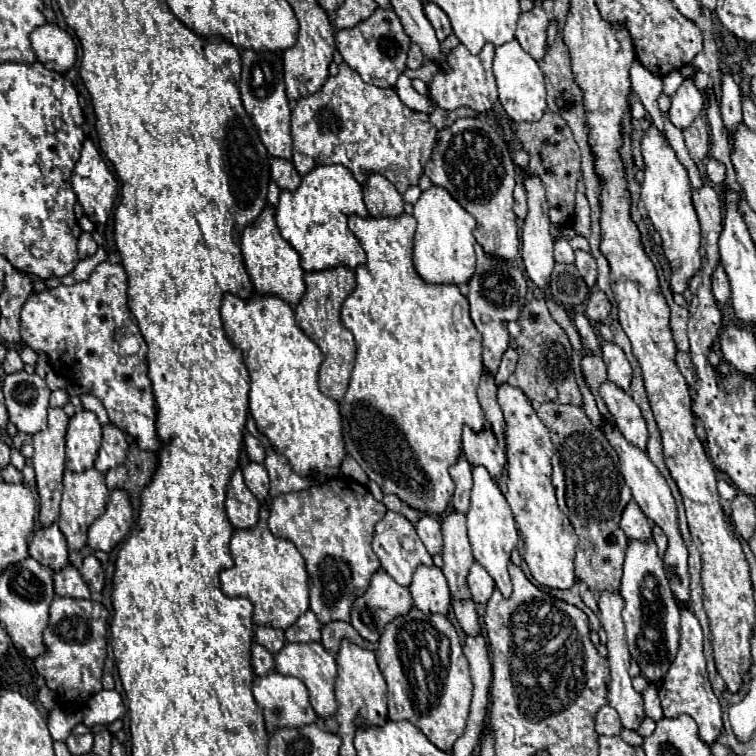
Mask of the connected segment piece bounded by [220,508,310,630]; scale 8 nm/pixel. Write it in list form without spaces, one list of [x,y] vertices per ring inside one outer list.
[[[262,508],[260,522],[252,530],[234,530],[230,552],[234,568],[220,574],[220,588],[226,596],[246,596],[254,604],[254,624],[286,630],[298,616],[306,614],[308,604],[308,572],[302,554],[288,540],[274,538],[268,530],[268,510]]]

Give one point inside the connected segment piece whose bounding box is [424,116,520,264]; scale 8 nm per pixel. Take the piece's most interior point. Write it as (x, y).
(471, 160)

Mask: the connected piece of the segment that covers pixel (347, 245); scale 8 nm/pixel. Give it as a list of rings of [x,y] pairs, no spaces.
[[[340,164],[316,166],[302,178],[302,184],[296,192],[280,194],[276,226],[280,228],[282,238],[298,252],[300,266],[306,272],[328,270],[338,264],[356,270],[358,266],[366,264],[366,252],[348,230],[348,218],[354,214],[368,218],[368,210],[362,200],[362,186]]]

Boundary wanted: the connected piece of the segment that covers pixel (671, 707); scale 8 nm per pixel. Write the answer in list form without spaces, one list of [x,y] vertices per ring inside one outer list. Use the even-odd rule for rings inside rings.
[[[690,608],[680,610],[680,650],[670,664],[668,674],[660,686],[660,700],[666,718],[676,718],[680,714],[688,714],[698,724],[698,734],[706,744],[712,744],[720,730],[722,730],[722,706],[720,700],[714,696],[708,672],[706,672],[706,658],[702,652],[702,628]]]

